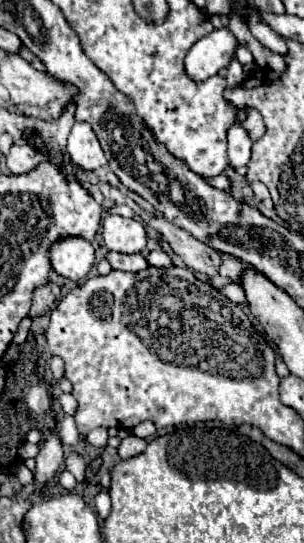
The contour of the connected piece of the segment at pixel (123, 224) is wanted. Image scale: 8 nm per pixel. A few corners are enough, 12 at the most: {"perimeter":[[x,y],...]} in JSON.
{"perimeter":[[106,216],[108,250],[134,254],[146,248],[146,230],[134,218]]}

